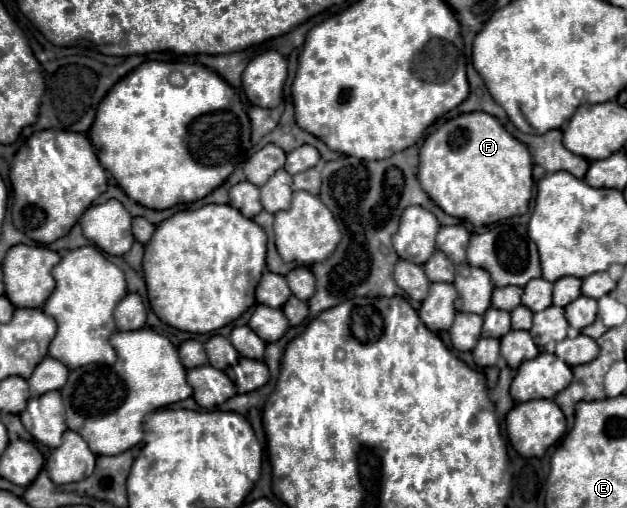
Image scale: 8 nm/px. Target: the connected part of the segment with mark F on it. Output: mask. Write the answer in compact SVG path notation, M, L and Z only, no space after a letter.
M474 111L446 121L426 137L420 147L418 181L444 213L484 227L528 211L532 170L528 147L516 141L494 115Z

